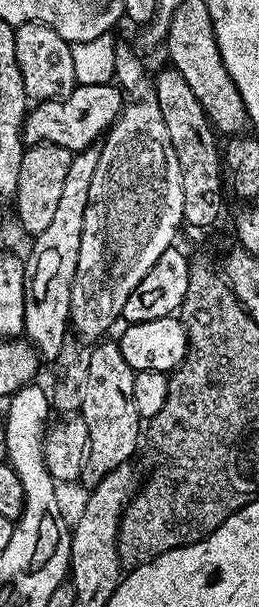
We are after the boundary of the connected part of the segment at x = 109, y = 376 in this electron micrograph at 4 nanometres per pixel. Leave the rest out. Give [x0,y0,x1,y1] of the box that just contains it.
[81,340,141,487]

